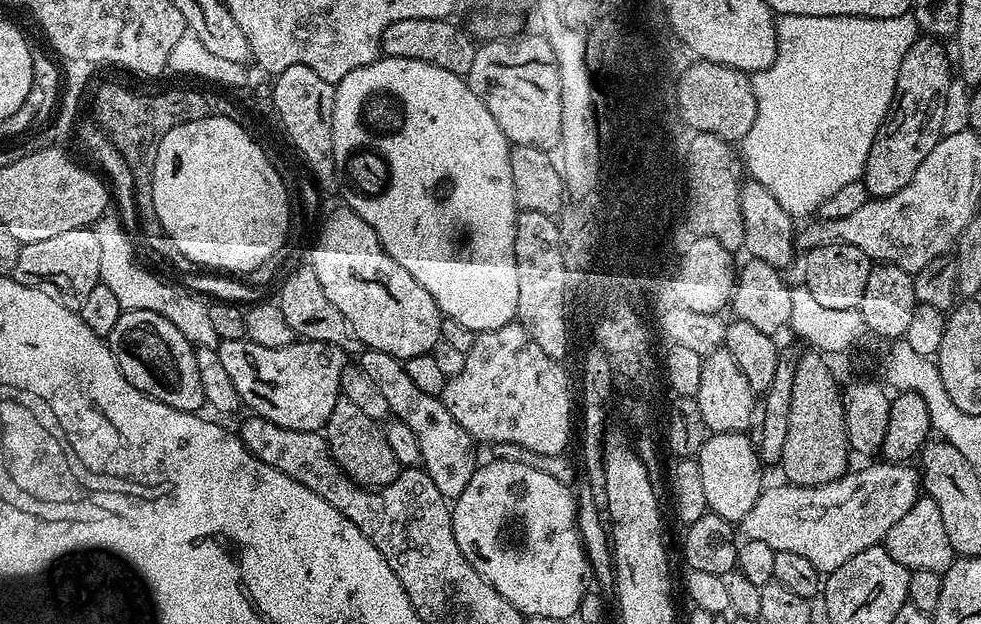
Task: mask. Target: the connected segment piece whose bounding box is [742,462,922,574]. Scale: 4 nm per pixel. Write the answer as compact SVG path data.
M868 462L865 468L845 472L841 480L826 482L822 486L798 486L787 482L780 482L777 488L765 487L761 491L758 502L750 506L750 514L746 514L742 521L743 535L754 542L766 542L775 552L798 554L802 558L810 558L810 563L821 572L827 574L838 570L842 562L850 562L854 554L862 554L862 550L877 547L894 526L894 522L914 506L914 502L922 495L922 476L911 463L889 464Z

